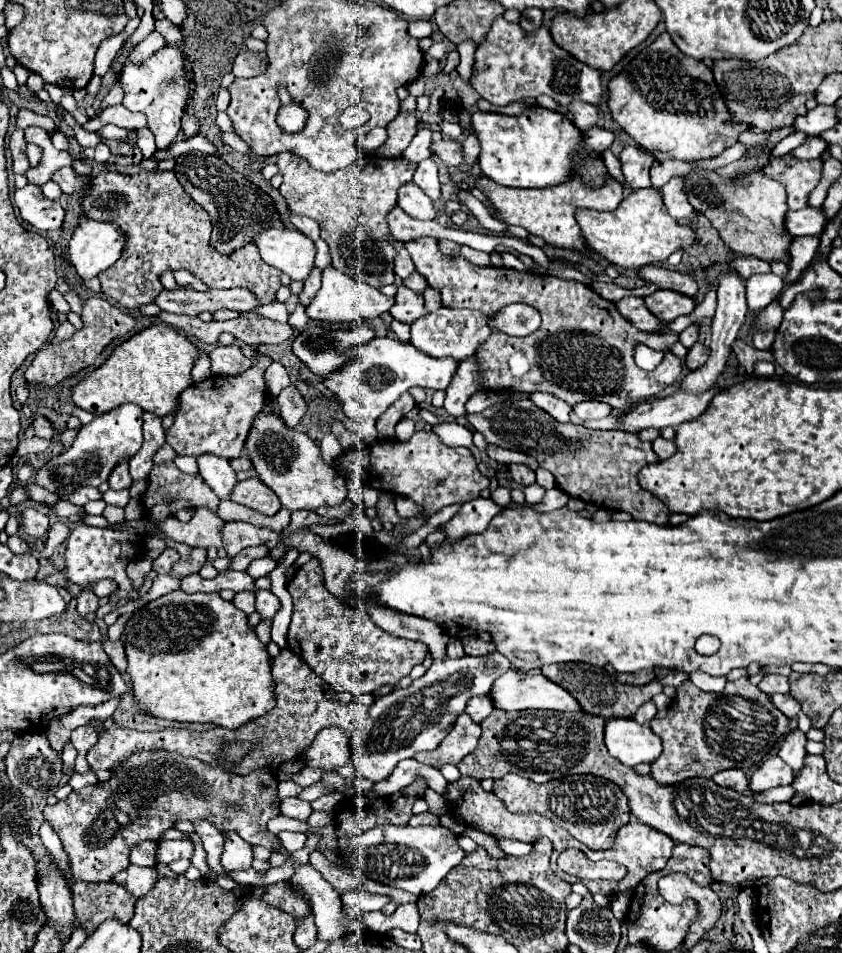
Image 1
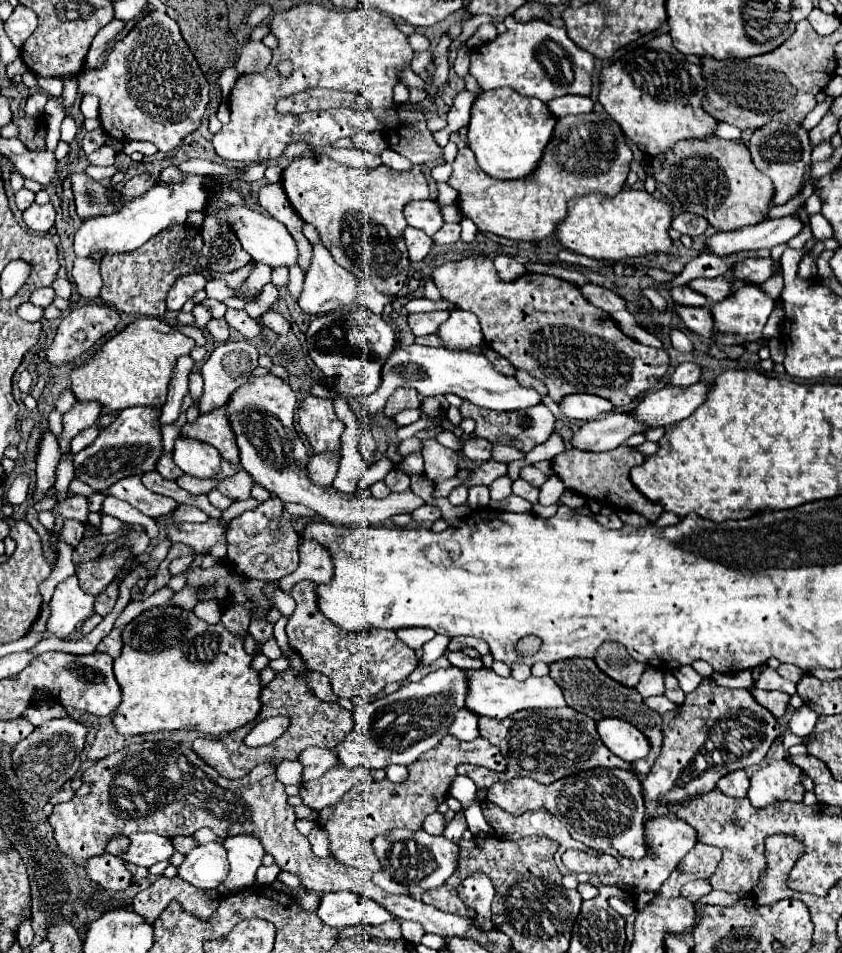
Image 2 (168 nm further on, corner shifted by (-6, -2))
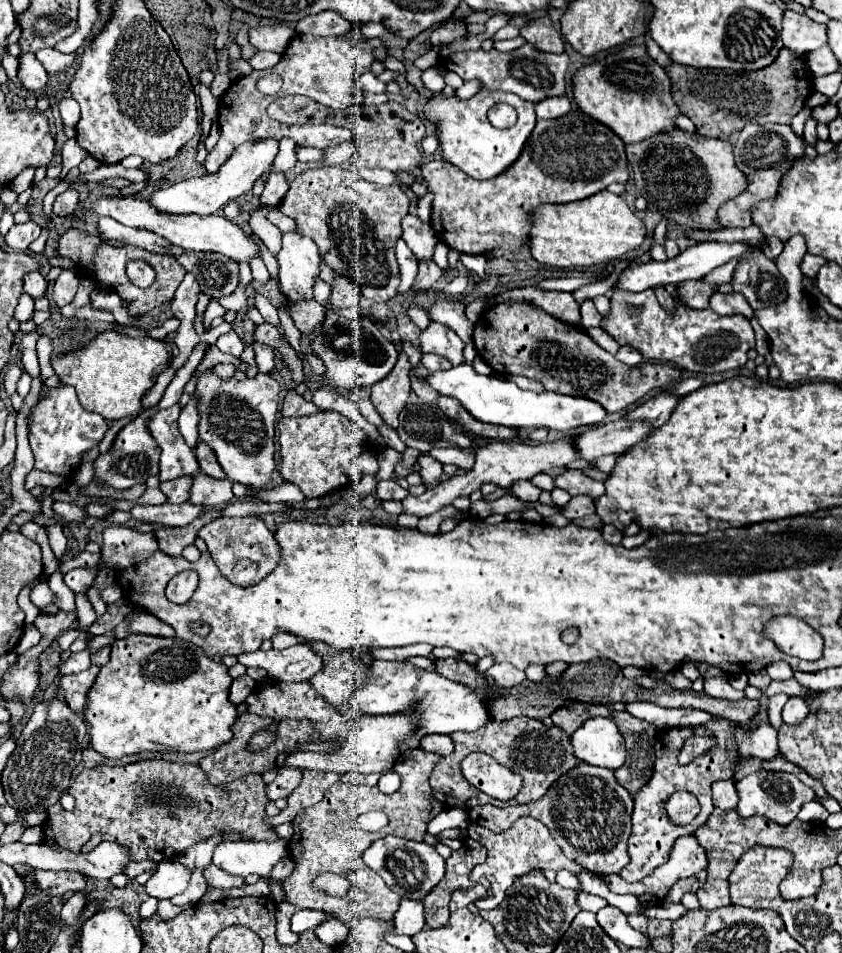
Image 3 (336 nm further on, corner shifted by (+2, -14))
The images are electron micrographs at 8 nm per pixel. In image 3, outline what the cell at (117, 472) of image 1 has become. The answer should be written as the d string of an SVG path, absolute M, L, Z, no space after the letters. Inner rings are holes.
M187 501L181 505L171 505L171 503L135 505L131 509L131 515L133 515L133 519L137 519L141 523L155 523L155 525L165 525L165 527L185 527L201 511L203 511L203 507L197 507L191 501Z

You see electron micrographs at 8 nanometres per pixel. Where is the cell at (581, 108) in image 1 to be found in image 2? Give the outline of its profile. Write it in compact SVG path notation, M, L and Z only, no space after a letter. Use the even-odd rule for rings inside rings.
M565 95L561 99L551 99L547 103L547 107L555 117L563 117L563 115L569 115L569 113L593 111L593 101L585 95Z

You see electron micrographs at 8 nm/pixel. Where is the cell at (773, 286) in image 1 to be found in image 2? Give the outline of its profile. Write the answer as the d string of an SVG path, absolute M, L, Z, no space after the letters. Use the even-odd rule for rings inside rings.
M743 285L725 301L711 303L709 313L713 313L713 321L715 321L713 341L719 345L745 345L745 343L759 341L761 331L763 331L773 307L775 307L775 301L769 299L761 289L757 289L757 285Z

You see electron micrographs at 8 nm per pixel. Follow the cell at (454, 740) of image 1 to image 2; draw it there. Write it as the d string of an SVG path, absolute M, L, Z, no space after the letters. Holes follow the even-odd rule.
M445 735L445 739L441 739L441 743L433 751L425 751L425 755L421 755L415 763L409 765L409 777L403 783L391 783L389 779L363 781L363 783L357 783L355 787L351 787L337 803L333 803L329 807L323 807L319 811L317 823L325 829L325 833L329 837L331 855L335 859L339 859L341 865L349 865L349 867L355 867L355 869L361 869L361 871L371 871L371 877L374 872L383 871L384 869L373 851L373 839L379 833L391 831L393 827L405 827L405 829L411 829L411 831L419 831L425 817L435 813L437 807L447 799L449 785L455 779L455 767L459 763L475 763L475 765L481 765L481 767L485 767L489 771L499 771L499 773L507 771L507 761L503 759L499 747L491 745L487 739L477 737L477 739L469 741L469 743L465 743L465 741L459 741L459 739L451 737L451 735Z

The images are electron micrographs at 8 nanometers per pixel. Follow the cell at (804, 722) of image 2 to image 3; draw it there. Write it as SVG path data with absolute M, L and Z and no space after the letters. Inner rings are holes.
M791 697L783 707L783 723L797 725L809 715L809 707L805 707L805 701L801 697Z

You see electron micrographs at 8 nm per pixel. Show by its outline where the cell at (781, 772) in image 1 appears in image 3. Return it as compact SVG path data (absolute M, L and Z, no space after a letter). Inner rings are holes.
M759 771L759 773L753 773L753 775L747 775L743 777L741 781L735 783L737 787L737 793L739 793L739 815L741 817L751 817L751 815L763 815L763 817L769 817L781 825L785 823L791 823L799 809L815 799L815 793L803 785L795 775L789 775L789 773L775 773L775 771Z

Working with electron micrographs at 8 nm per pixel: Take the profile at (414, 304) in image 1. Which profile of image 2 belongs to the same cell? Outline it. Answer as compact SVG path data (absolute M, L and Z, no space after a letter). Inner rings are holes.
M433 311L433 313L415 313L409 315L409 329L415 335L435 335L437 327L449 319L447 311Z

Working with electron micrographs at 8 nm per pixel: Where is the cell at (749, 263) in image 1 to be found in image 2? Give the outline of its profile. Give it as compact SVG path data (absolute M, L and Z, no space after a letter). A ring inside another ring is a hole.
M747 257L741 261L743 267L749 267L747 279L755 283L767 281L771 275L775 275L775 259L773 257Z

